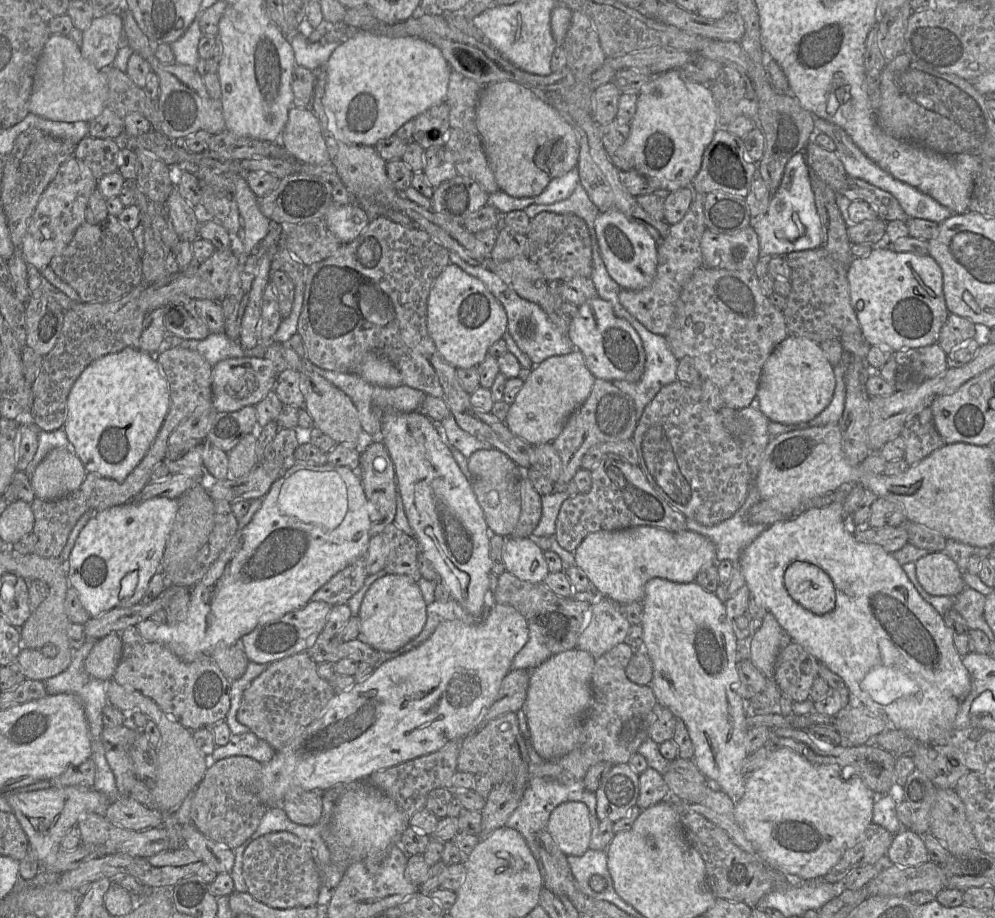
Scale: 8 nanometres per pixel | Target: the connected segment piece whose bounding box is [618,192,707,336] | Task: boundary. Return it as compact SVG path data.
M695 192L691 206L678 223L670 225L669 235L657 246L658 264L653 282L641 290L620 290L621 305L649 331L666 336L677 318L677 301L694 270L703 266L700 242L707 229L704 217L705 194Z

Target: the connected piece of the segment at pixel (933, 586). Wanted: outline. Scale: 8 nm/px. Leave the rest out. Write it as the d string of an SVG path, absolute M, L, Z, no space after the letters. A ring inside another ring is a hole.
M941 551L928 553L915 564L920 585L931 595L956 597L966 587L956 563Z

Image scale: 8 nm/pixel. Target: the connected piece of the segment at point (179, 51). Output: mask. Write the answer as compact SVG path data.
M198 15L186 32L179 39L170 44L170 48L174 53L175 62L177 64L191 66L203 74L205 59L200 58L198 53L198 44L201 37L202 32Z

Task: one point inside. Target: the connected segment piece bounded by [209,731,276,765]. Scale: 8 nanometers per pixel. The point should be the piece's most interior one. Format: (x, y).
(248, 744)

